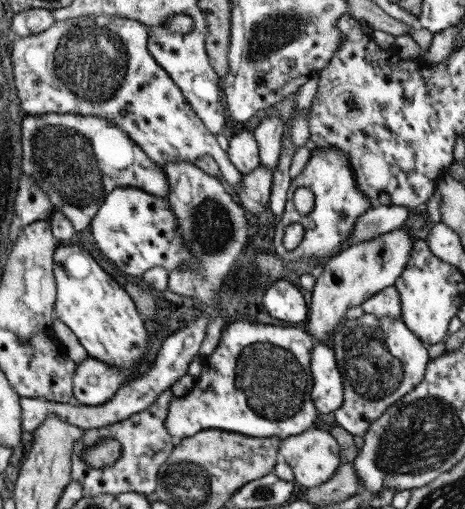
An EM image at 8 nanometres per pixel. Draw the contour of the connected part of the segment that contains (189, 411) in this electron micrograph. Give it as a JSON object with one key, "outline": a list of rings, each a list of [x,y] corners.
{"outline":[[[234,323],[230,327],[224,327],[222,337],[218,346],[214,349],[211,355],[205,357],[205,363],[201,375],[197,377],[196,385],[184,396],[174,396],[169,403],[168,413],[165,419],[166,430],[168,434],[175,439],[176,442],[184,440],[191,436],[196,436],[196,433],[204,429],[222,429],[232,433],[238,433],[246,437],[278,437],[284,440],[285,438],[296,436],[304,433],[308,429],[314,427],[314,421],[318,417],[319,412],[311,398],[313,388],[313,376],[311,373],[311,353],[315,344],[308,333],[300,327],[274,327],[274,325],[264,325],[262,323]]]}

